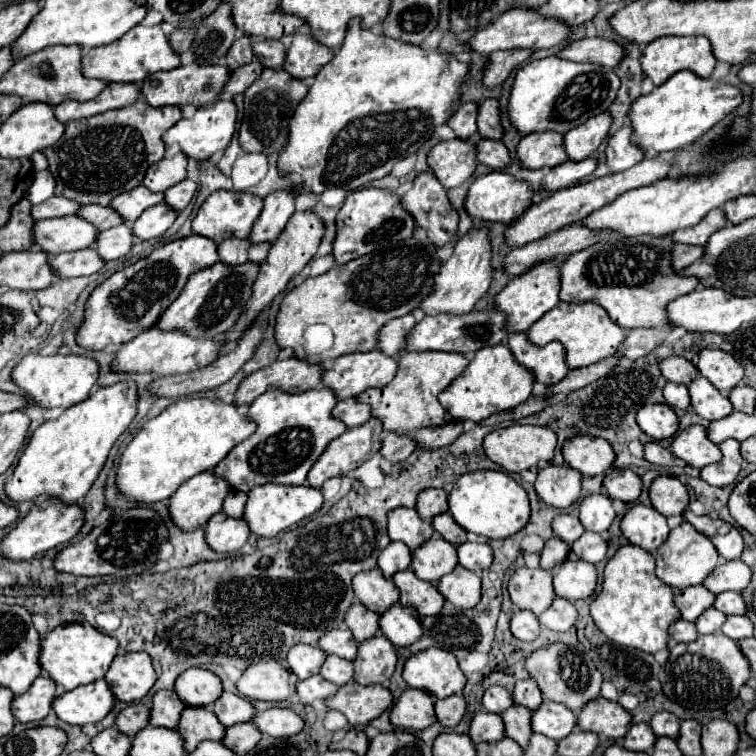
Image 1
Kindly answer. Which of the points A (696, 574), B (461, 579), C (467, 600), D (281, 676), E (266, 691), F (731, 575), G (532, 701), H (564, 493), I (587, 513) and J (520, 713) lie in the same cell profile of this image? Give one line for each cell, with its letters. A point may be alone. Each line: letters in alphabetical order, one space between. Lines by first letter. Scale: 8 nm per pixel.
A
B C
D E
F
G
H
I
J

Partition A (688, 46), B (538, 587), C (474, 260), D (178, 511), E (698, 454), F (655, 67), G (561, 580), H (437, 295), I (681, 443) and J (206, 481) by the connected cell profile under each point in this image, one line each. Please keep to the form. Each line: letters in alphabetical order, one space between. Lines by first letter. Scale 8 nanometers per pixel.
A F
B
C H
D J
E I
G

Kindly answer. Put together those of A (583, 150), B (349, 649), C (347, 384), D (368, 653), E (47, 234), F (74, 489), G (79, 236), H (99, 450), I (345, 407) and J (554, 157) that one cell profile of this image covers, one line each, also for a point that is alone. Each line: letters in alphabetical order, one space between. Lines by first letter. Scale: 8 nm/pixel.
A
B
C
D
E G
F H
I
J

